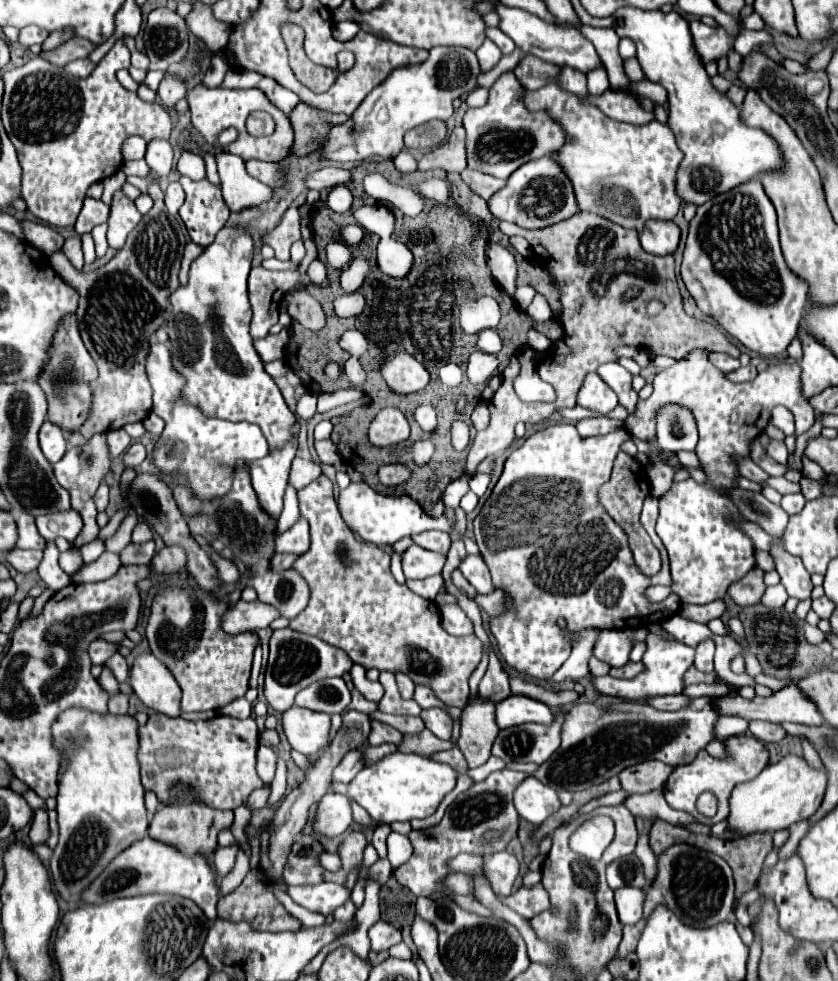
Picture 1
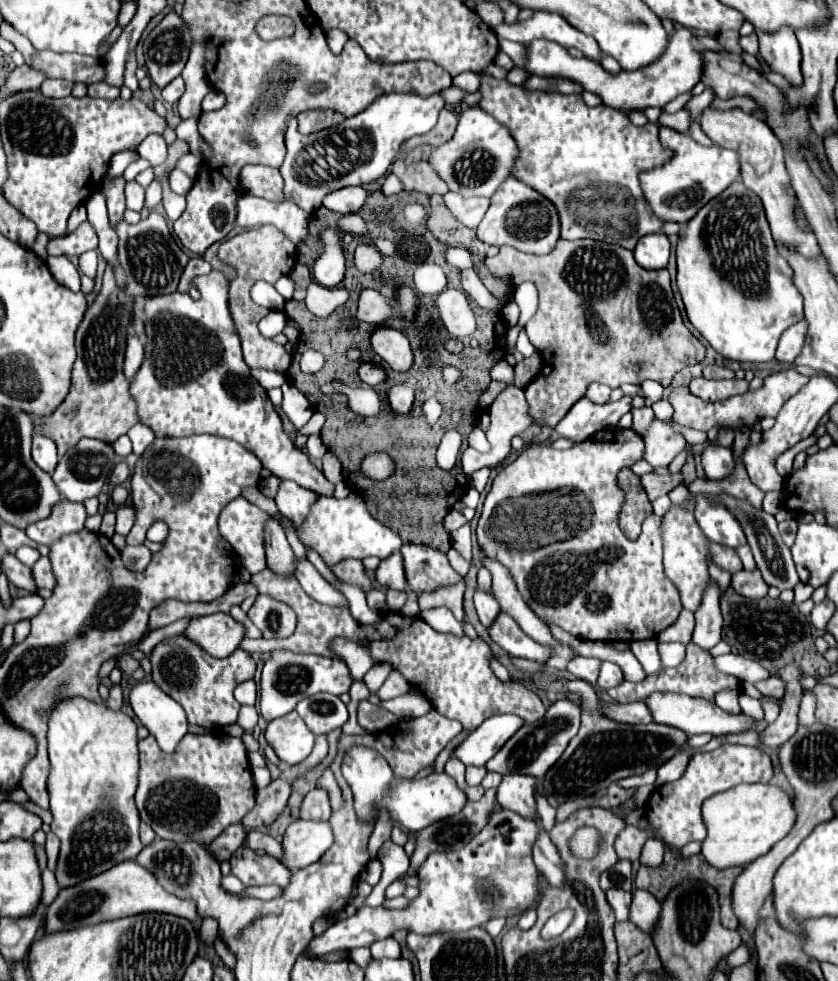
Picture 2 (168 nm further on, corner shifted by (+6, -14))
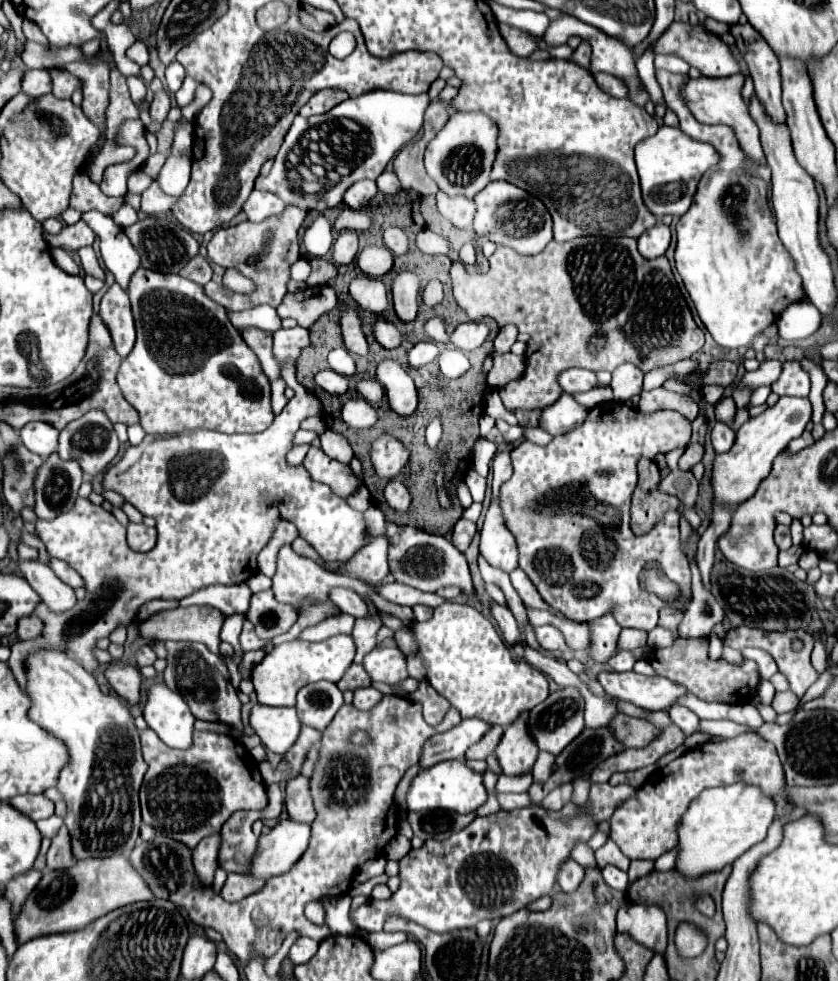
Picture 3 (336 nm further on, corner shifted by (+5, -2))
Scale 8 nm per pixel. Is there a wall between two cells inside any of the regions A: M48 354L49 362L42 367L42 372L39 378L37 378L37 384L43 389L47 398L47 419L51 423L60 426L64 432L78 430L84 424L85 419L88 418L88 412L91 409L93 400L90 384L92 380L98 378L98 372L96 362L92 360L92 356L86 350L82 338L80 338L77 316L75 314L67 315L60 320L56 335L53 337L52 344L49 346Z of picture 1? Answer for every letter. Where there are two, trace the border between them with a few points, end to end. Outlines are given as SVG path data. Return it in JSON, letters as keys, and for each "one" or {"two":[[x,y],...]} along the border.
{"A":"one"}

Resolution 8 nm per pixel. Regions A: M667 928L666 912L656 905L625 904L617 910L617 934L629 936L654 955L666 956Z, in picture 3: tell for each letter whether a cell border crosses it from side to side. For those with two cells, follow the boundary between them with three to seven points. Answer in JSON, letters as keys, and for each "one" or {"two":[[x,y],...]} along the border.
{"A":"one"}

